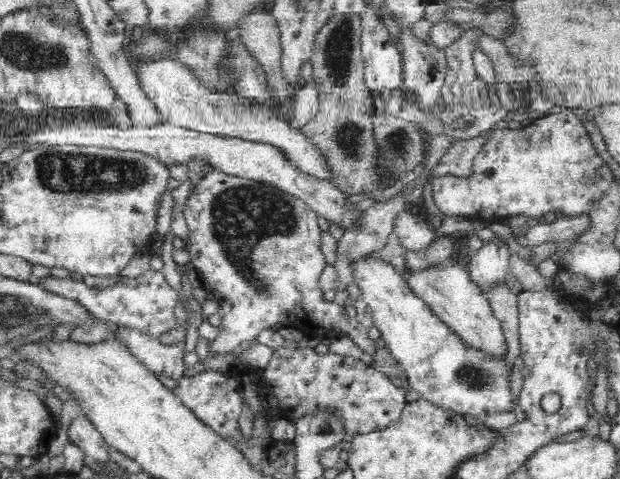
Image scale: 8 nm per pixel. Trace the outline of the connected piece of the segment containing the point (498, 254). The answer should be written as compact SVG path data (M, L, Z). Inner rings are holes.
M497 236L494 242L484 243L467 262L470 277L485 292L496 281L504 281L509 275L508 260L512 253L506 238Z

